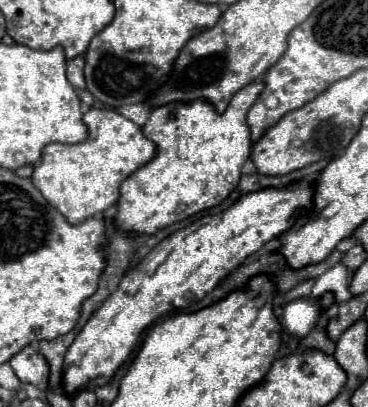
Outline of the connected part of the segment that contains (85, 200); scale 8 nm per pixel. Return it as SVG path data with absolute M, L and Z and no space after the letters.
M89 109L83 115L83 123L89 129L89 137L75 145L45 145L41 161L31 175L33 185L69 223L81 223L115 205L119 183L155 155L155 143L143 135L141 127L113 109Z

